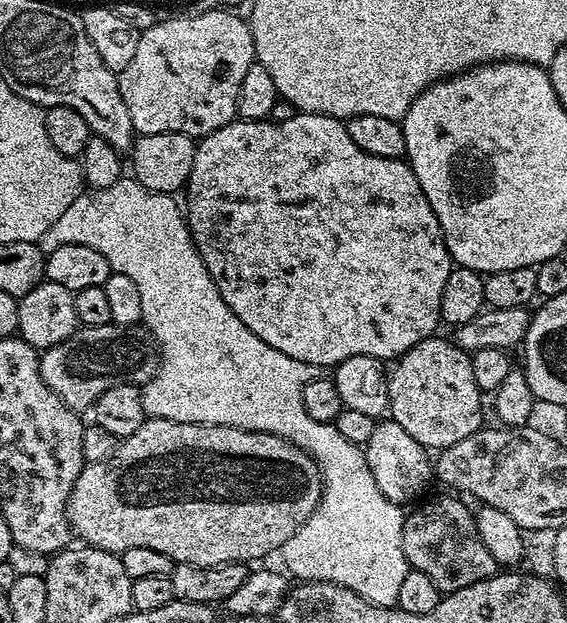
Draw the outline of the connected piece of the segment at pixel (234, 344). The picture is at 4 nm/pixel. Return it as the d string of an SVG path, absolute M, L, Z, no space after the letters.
M123 176L119 182L112 184L112 188L100 188L99 190L90 188L80 196L76 196L76 200L72 200L72 204L68 204L68 208L60 216L60 220L56 220L56 224L52 224L52 228L48 228L48 232L44 232L44 236L37 244L45 255L56 252L56 248L60 248L64 244L84 244L87 248L96 248L96 252L100 252L100 256L104 256L104 260L108 260L113 273L129 276L136 284L136 288L140 292L141 325L154 339L160 355L158 371L154 374L154 379L141 387L142 403L146 409L147 418L163 418L177 422L204 424L205 426L227 426L228 428L240 428L241 430L280 436L284 440L296 444L296 448L303 450L318 465L318 470L322 474L322 495L312 512L312 516L308 516L308 520L304 524L300 524L297 532L282 545L280 557L282 557L283 564L281 563L281 565L284 567L285 573L291 579L298 578L294 580L302 582L331 582L356 592L362 599L374 606L393 607L400 596L400 583L403 582L408 569L402 547L403 507L386 499L383 492L380 492L372 472L369 471L363 447L352 444L349 440L344 440L344 436L340 436L340 432L336 432L332 422L312 420L312 416L308 416L308 412L304 409L304 386L320 376L319 367L304 364L304 360L292 360L292 356L284 356L284 352L276 352L276 348L272 348L272 344L264 344L264 340L260 340L260 336L256 336L256 332L252 332L252 328L248 328L244 324L244 320L240 320L240 316L236 316L236 312L232 312L232 308L228 308L228 304L224 304L224 296L220 296L220 288L216 288L212 276L208 276L208 268L204 268L204 260L200 260L200 252L195 248L190 229L186 226L184 210L179 199L173 194L152 192L148 188L144 188L144 184L134 181L133 177Z

